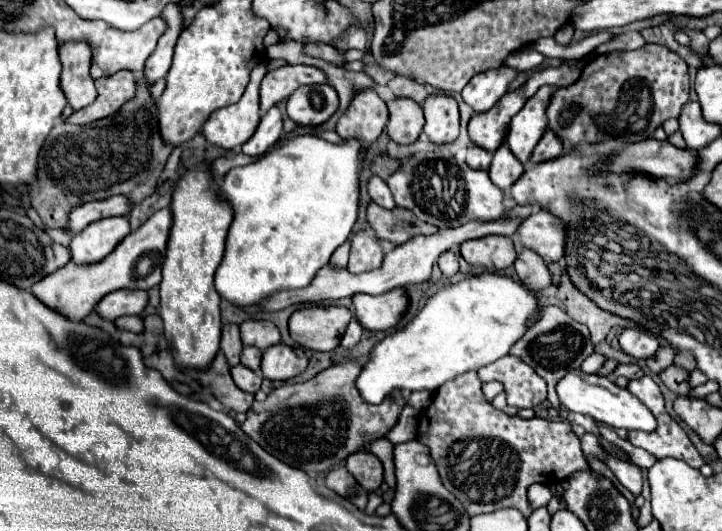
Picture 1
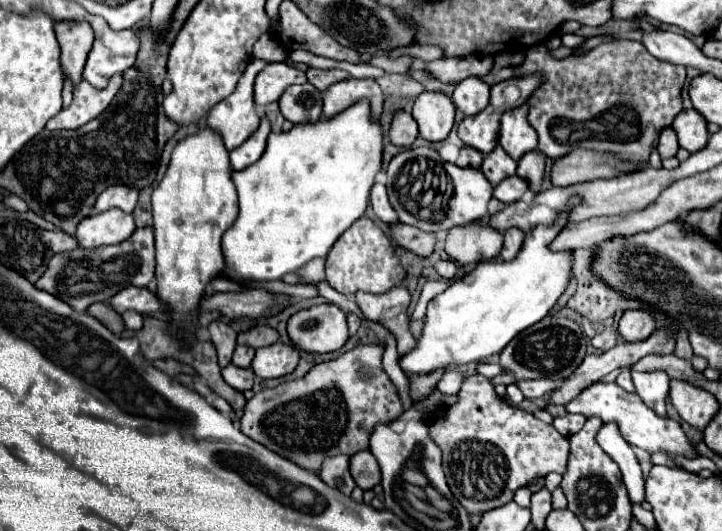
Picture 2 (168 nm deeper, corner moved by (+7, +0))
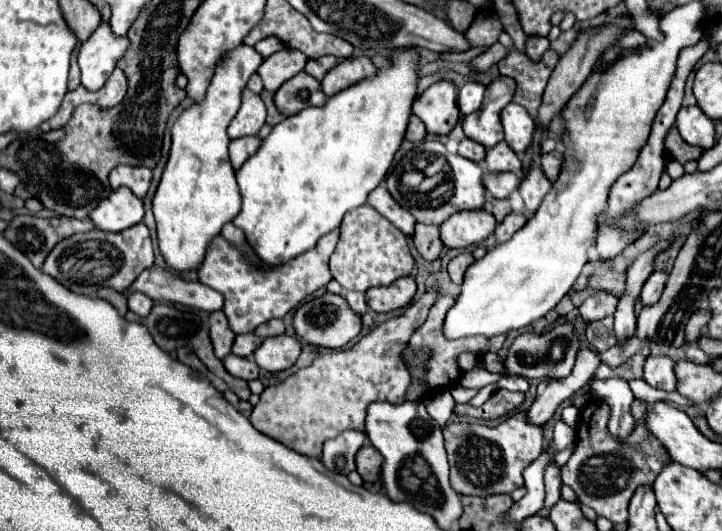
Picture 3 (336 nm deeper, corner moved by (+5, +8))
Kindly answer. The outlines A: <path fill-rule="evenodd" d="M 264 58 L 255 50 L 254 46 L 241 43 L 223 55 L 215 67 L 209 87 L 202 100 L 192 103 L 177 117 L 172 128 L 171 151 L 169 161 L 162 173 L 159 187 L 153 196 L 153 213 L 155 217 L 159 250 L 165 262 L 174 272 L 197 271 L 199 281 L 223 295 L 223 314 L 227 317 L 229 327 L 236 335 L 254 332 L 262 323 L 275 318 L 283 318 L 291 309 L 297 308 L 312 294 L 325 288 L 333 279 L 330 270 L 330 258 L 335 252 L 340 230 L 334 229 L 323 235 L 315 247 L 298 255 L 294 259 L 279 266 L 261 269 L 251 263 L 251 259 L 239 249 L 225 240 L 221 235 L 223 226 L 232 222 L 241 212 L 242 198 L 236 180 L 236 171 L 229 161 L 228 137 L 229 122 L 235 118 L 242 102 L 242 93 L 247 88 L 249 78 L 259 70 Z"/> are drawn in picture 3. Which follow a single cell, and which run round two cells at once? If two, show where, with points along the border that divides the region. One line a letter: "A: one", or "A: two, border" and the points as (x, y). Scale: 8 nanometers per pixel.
A: two, border (220, 234), (217, 234), (208, 243), (202, 259), (194, 270)

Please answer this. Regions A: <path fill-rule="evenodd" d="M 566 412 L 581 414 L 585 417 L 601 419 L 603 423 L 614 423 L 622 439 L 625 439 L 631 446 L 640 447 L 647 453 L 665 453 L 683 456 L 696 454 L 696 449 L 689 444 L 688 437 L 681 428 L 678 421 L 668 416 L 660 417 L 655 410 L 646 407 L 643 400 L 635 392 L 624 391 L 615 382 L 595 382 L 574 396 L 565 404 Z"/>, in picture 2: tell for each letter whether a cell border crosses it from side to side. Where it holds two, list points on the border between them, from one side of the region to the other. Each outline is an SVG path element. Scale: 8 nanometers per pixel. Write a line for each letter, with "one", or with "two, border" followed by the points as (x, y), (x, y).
A: one

